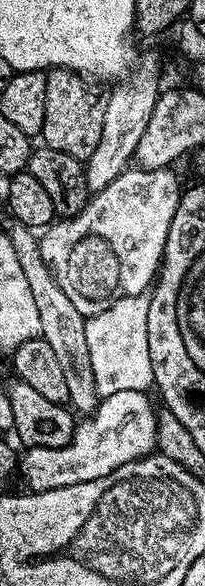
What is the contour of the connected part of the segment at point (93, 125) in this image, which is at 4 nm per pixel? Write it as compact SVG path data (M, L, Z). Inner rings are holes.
M53 69L47 72L47 76L43 146L53 147L85 161L94 149L98 149L98 141L102 137L102 120L106 117L105 96L100 96L99 86L93 85L82 75L75 75L73 71Z

